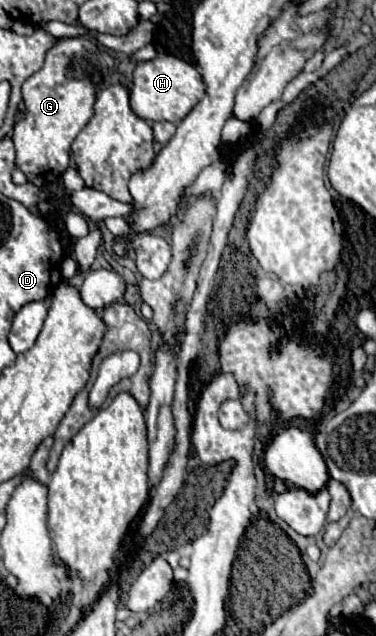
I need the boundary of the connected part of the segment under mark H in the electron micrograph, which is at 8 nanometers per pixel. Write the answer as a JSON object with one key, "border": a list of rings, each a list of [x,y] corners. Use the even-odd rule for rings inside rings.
{"border":[[[175,55],[155,57],[151,61],[137,63],[133,69],[133,89],[131,89],[131,109],[141,119],[155,121],[181,121],[205,95],[205,83],[199,71],[187,61]]]}

